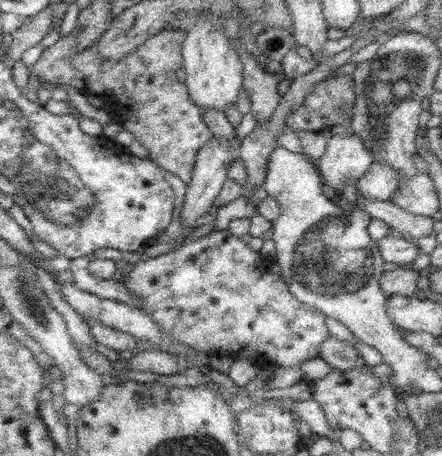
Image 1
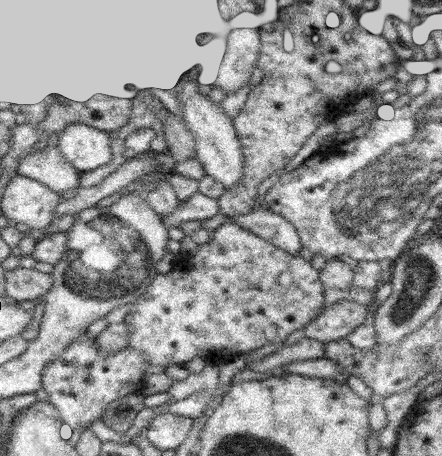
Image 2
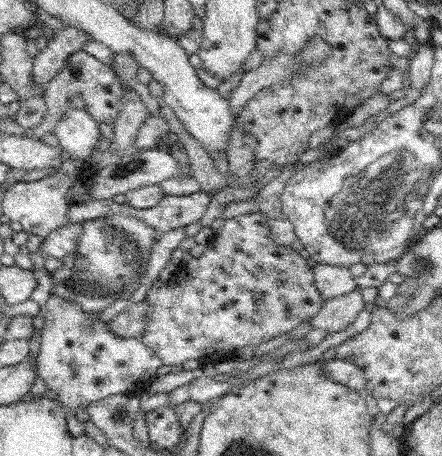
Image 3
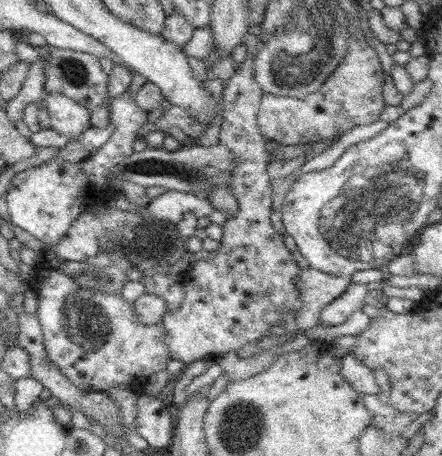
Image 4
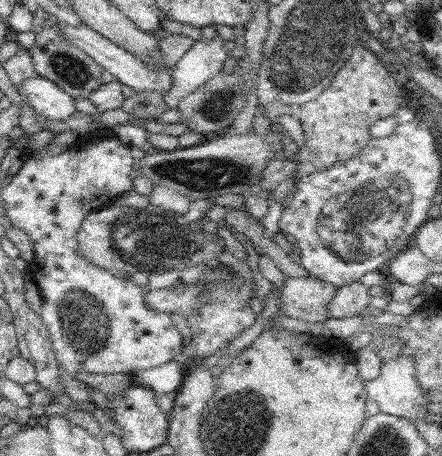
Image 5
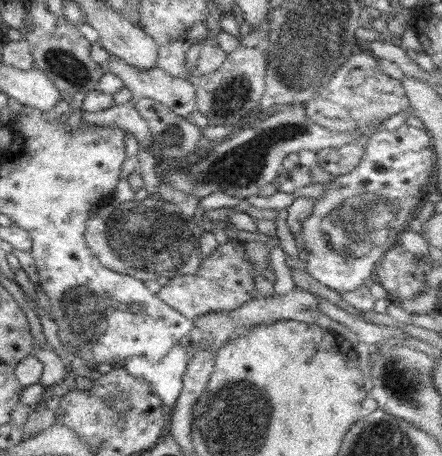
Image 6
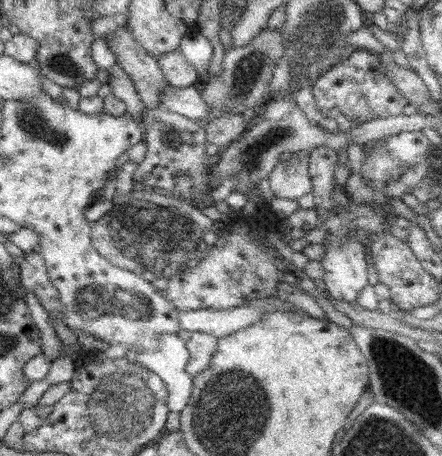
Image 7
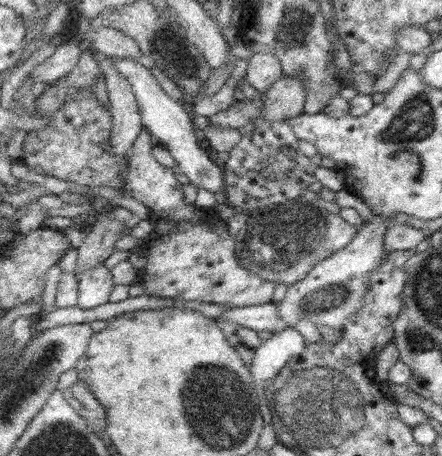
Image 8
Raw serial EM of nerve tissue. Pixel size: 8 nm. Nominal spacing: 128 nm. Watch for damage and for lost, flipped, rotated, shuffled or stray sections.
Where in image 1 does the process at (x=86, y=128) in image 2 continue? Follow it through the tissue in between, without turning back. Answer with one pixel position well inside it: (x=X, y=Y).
(x=345, y=159)

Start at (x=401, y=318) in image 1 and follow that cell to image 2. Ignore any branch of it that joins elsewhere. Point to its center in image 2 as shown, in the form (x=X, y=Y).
(x=5, y=320)

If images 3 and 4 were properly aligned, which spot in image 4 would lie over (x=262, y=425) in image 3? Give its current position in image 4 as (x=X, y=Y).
(x=262, y=425)

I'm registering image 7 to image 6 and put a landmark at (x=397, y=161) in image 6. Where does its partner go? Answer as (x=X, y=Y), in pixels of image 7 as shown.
(x=397, y=161)

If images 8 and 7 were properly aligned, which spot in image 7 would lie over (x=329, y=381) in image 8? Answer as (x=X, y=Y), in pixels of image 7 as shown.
(x=112, y=381)

